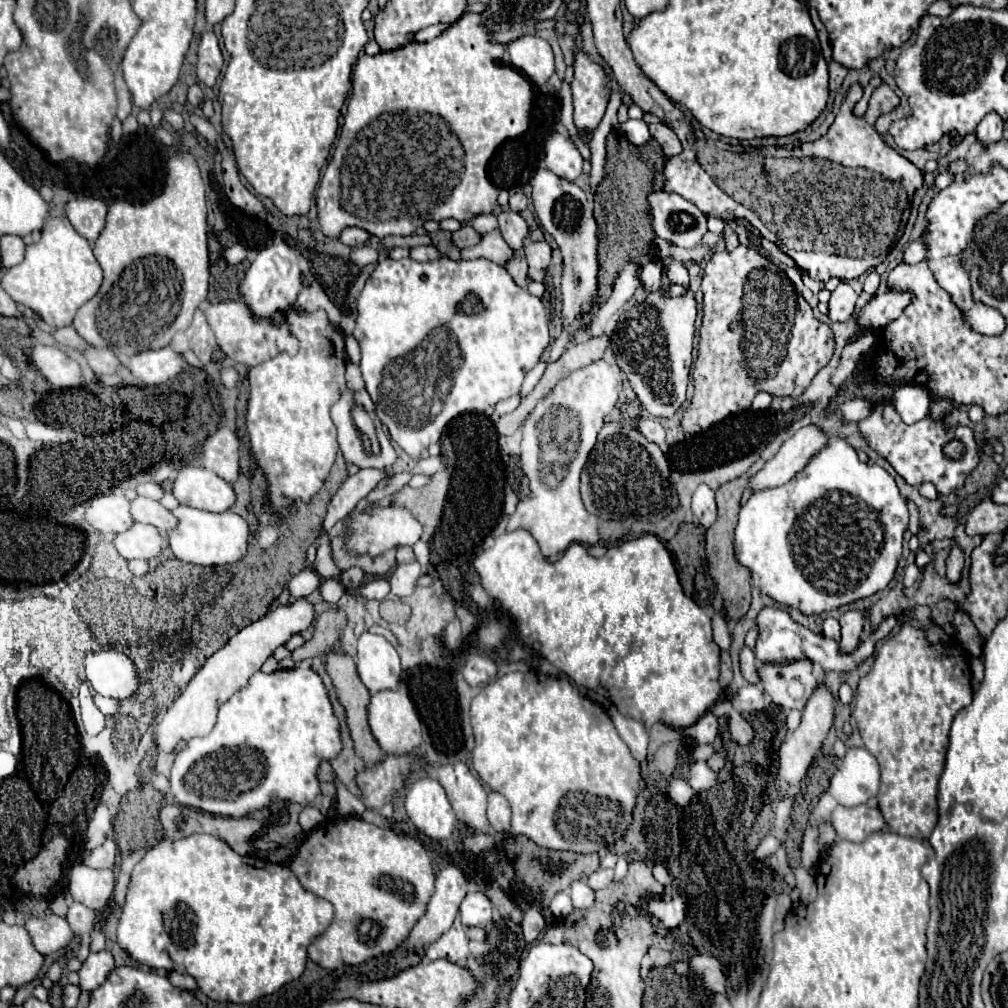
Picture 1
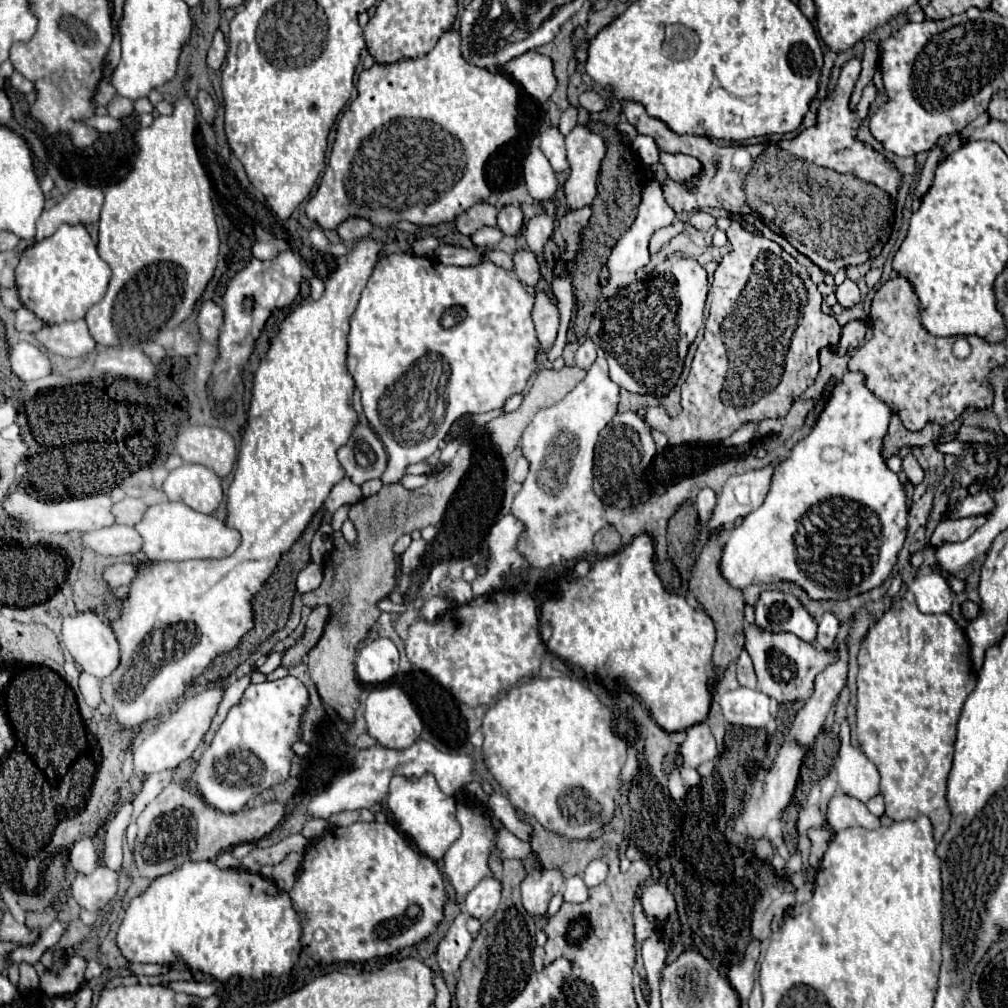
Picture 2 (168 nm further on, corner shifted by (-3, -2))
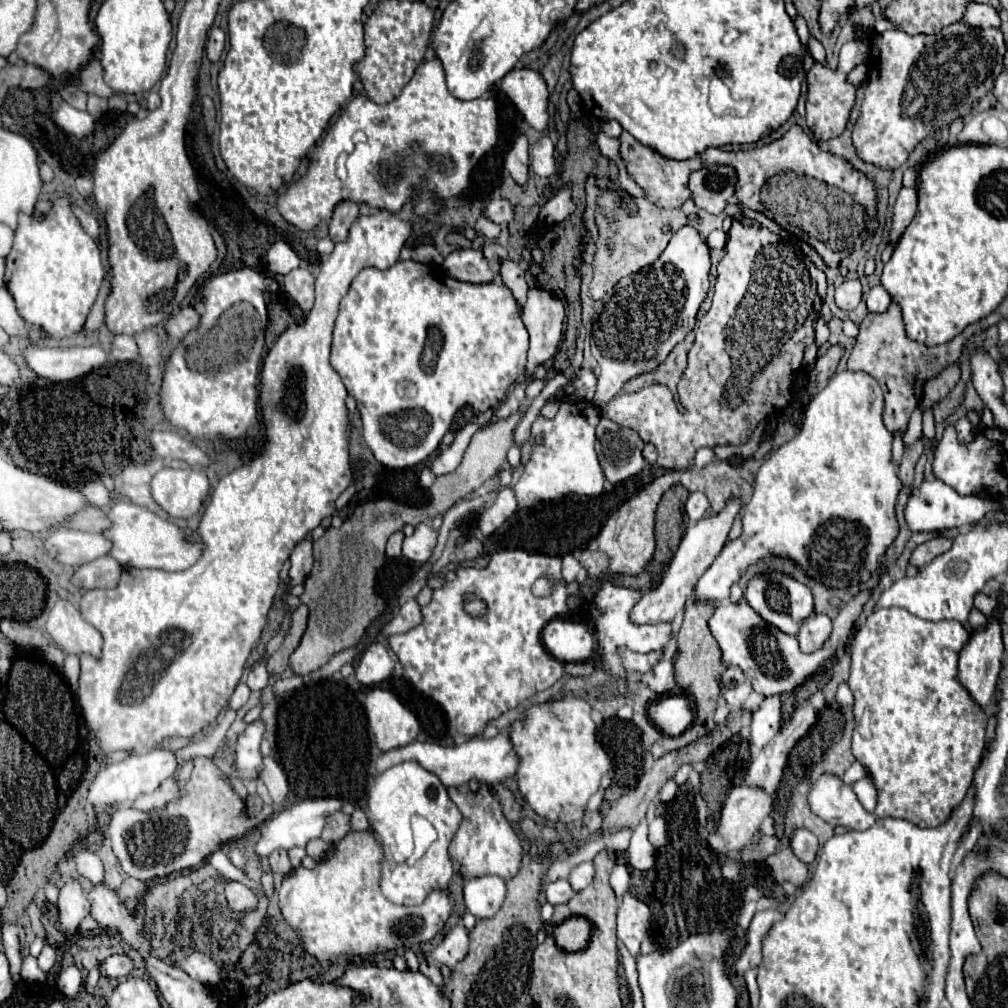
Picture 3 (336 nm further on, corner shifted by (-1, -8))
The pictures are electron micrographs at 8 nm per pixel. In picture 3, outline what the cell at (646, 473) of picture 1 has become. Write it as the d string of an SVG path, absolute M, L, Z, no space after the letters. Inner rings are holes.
M601 416L597 426L597 454L607 482L617 484L641 472L647 462L643 458L645 442L635 430L617 426L609 418Z

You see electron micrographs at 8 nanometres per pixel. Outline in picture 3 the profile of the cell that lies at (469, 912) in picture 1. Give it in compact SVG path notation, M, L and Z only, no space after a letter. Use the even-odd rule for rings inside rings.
M493 874L473 878L465 882L463 900L475 918L493 918L505 900L505 882Z

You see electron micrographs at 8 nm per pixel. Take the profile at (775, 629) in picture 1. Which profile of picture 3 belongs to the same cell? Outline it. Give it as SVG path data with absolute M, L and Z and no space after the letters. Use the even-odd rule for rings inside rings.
M771 574L771 576L757 576L749 582L747 590L745 590L745 598L749 602L749 606L761 614L761 618L765 618L765 622L769 622L771 626L777 626L781 632L785 634L797 634L803 620L807 620L813 614L813 596L811 590L785 576L785 574Z

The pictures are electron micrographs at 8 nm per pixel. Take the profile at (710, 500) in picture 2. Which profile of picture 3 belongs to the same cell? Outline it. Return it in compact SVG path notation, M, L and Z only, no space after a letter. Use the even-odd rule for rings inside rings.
M693 492L685 502L685 512L691 520L701 520L707 514L707 510L709 510L709 500L701 492Z

